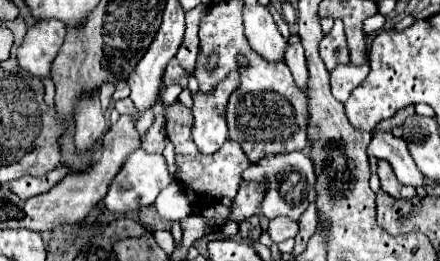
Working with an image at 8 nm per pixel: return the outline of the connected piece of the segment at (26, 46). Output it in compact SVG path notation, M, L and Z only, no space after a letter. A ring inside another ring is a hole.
M57 18L39 20L29 26L23 42L17 48L17 62L23 70L41 78L49 74L51 62L57 56L65 38L65 24Z

